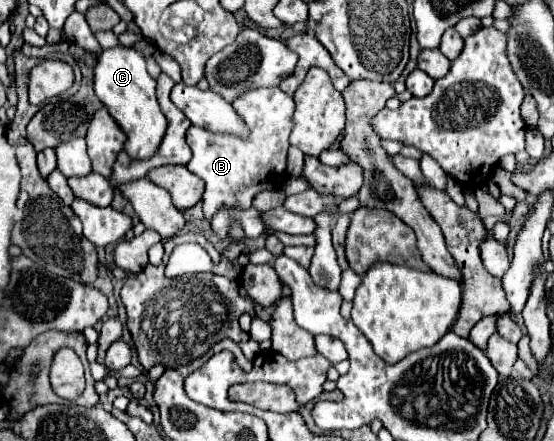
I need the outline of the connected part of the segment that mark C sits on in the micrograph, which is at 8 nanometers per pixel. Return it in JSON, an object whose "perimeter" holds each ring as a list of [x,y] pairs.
{"perimeter":[[[118,45],[114,49],[106,49],[98,57],[98,65],[96,65],[94,73],[96,73],[94,91],[96,91],[98,99],[106,105],[112,119],[126,133],[124,151],[128,153],[128,157],[132,161],[150,159],[156,153],[156,149],[164,137],[166,117],[162,115],[160,105],[156,101],[156,95],[154,95],[156,81],[148,75],[142,53],[134,51],[132,47],[122,47],[122,45]]]}

